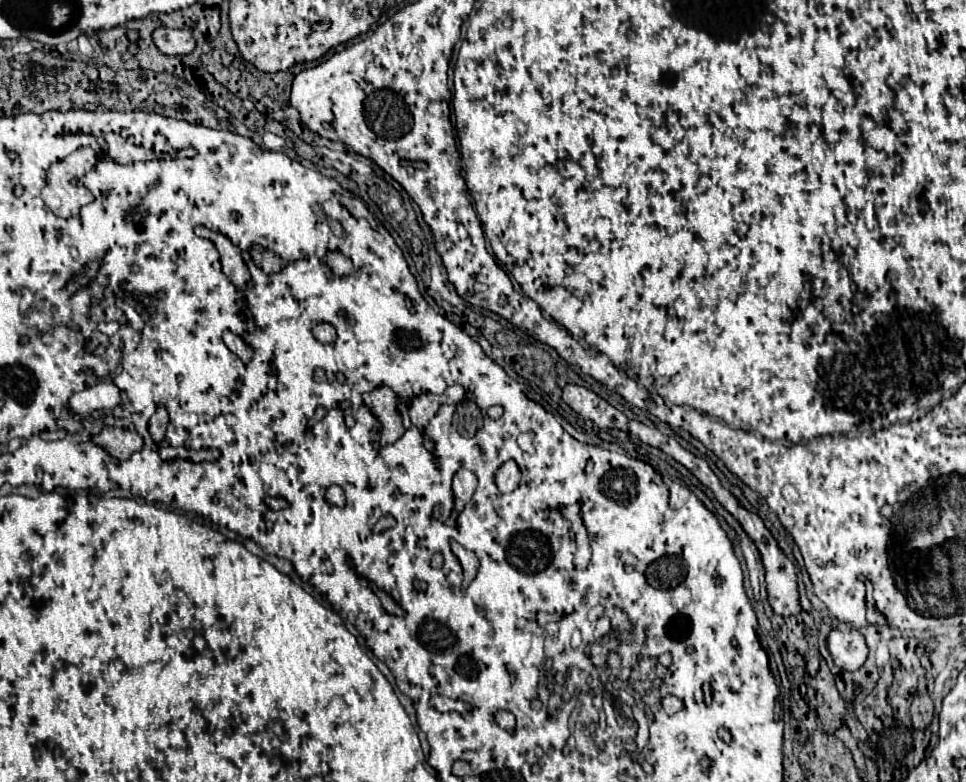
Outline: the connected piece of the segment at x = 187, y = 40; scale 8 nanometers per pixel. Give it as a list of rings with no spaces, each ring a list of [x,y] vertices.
[[[160,26],[154,30],[152,38],[154,38],[154,44],[158,46],[158,50],[168,56],[190,54],[196,46],[196,40],[192,38],[192,34],[188,30],[180,30],[180,28]]]

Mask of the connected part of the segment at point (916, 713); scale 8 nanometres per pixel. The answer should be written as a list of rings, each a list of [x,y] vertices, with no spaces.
[[[922,692],[914,698],[912,706],[910,706],[910,720],[912,720],[912,726],[916,730],[924,730],[926,726],[930,726],[932,722],[932,712],[934,712],[934,704],[932,704],[932,698],[928,692]]]

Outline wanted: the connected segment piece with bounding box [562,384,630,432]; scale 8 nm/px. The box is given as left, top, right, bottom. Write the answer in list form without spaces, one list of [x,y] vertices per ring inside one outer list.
[[[566,384],[562,400],[582,418],[592,420],[600,428],[618,428],[624,432],[630,430],[630,420],[622,412],[618,412],[614,406],[584,386]]]

